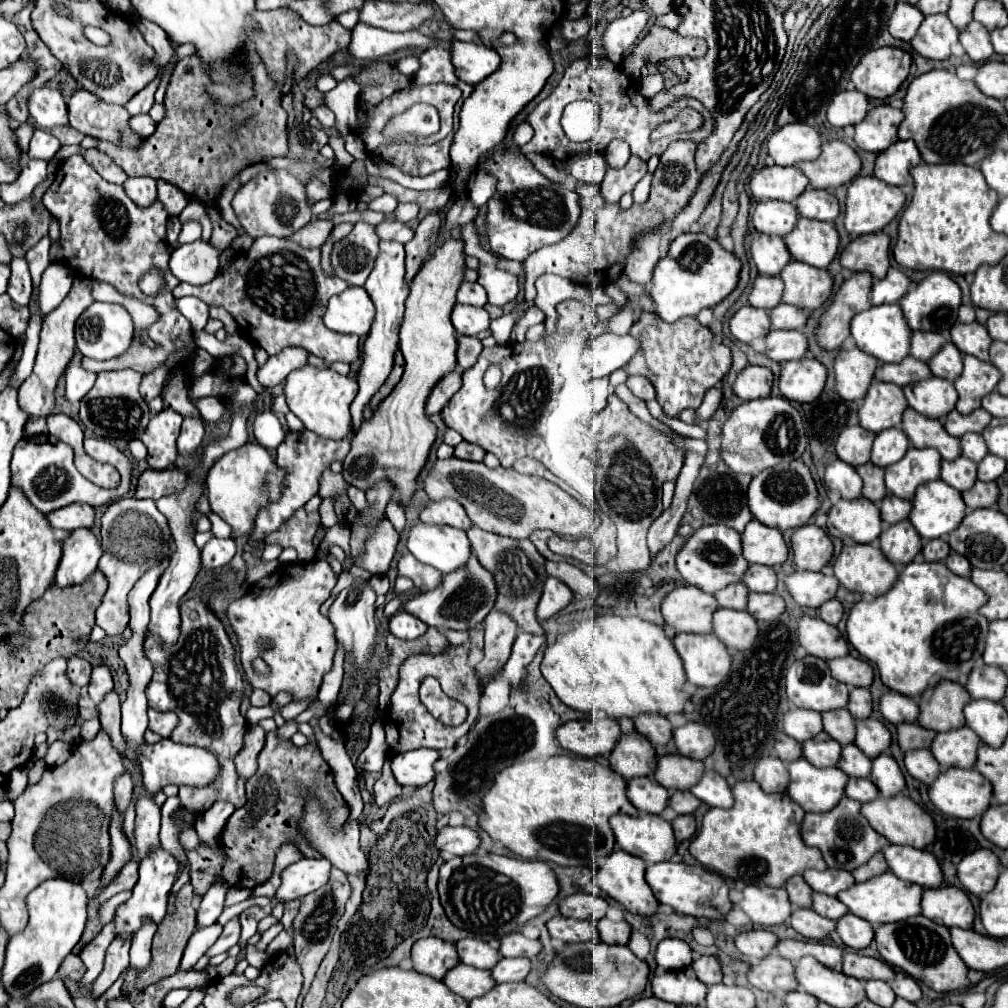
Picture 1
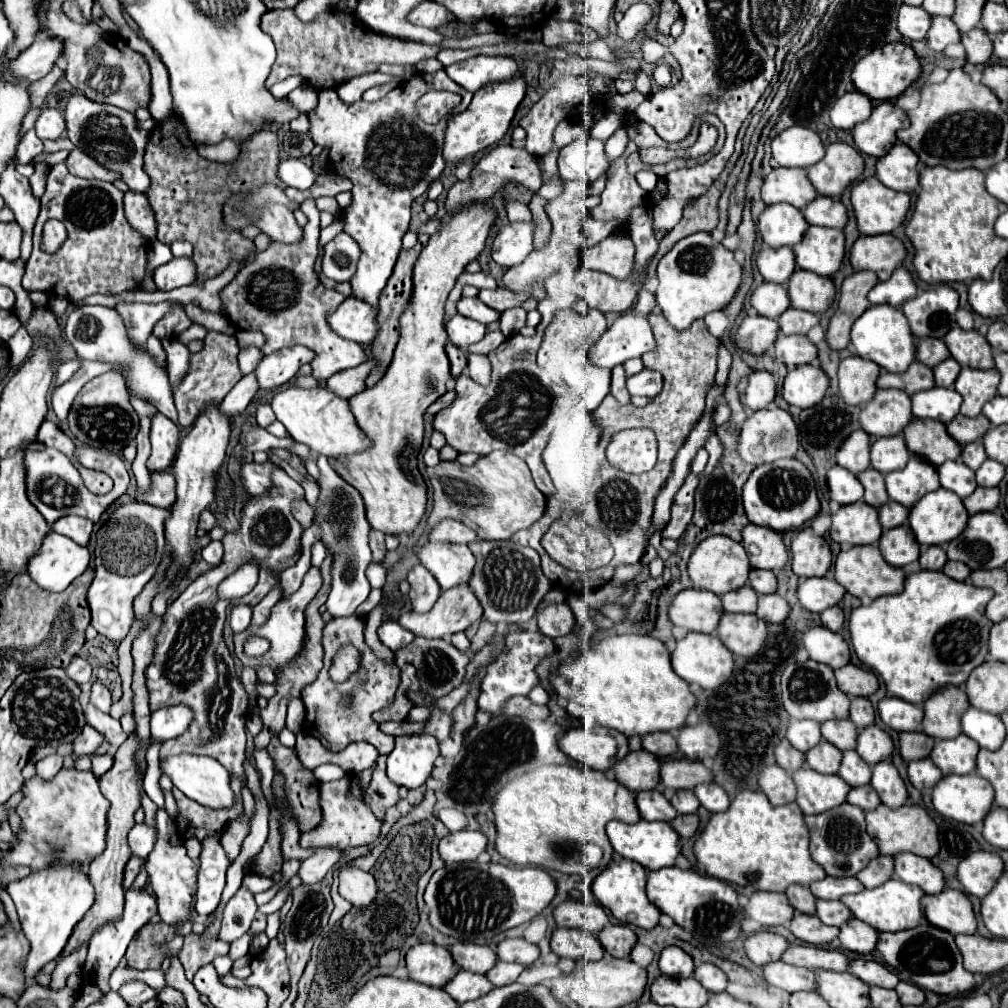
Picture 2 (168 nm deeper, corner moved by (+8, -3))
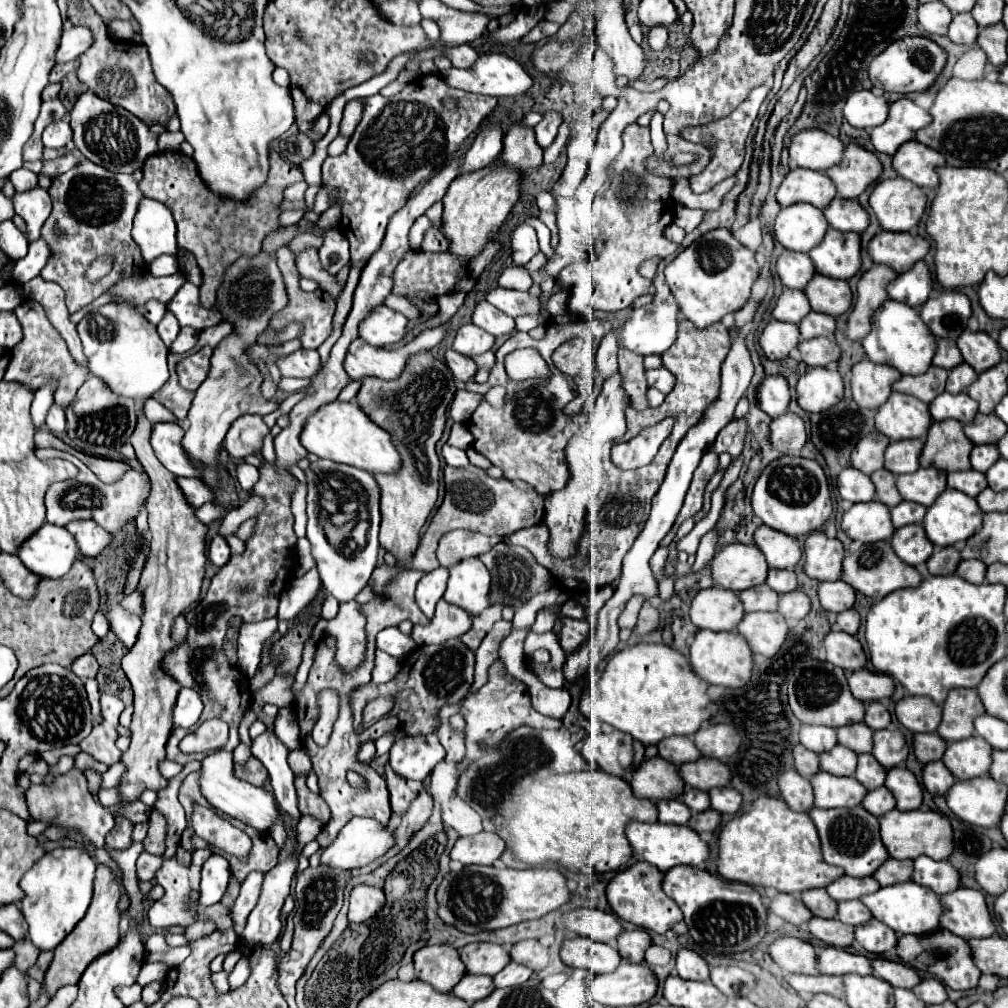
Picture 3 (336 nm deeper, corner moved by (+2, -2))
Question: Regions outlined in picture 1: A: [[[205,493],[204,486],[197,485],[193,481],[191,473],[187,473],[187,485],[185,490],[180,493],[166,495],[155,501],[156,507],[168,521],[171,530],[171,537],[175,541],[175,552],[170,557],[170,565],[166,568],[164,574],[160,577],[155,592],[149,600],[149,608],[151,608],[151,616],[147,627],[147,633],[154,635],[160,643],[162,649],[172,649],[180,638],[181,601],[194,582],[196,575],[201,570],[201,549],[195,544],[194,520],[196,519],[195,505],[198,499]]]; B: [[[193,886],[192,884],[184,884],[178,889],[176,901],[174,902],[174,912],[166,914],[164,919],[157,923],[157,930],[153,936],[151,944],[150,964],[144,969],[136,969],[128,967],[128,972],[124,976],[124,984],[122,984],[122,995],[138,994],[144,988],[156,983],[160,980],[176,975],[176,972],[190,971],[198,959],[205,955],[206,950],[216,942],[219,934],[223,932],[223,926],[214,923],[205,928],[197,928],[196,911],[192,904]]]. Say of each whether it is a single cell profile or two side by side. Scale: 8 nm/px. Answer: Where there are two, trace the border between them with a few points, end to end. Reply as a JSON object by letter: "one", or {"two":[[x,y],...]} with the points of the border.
{"A":"one","B":{"two":[[197,928],[185,943],[178,966],[179,970]]}}

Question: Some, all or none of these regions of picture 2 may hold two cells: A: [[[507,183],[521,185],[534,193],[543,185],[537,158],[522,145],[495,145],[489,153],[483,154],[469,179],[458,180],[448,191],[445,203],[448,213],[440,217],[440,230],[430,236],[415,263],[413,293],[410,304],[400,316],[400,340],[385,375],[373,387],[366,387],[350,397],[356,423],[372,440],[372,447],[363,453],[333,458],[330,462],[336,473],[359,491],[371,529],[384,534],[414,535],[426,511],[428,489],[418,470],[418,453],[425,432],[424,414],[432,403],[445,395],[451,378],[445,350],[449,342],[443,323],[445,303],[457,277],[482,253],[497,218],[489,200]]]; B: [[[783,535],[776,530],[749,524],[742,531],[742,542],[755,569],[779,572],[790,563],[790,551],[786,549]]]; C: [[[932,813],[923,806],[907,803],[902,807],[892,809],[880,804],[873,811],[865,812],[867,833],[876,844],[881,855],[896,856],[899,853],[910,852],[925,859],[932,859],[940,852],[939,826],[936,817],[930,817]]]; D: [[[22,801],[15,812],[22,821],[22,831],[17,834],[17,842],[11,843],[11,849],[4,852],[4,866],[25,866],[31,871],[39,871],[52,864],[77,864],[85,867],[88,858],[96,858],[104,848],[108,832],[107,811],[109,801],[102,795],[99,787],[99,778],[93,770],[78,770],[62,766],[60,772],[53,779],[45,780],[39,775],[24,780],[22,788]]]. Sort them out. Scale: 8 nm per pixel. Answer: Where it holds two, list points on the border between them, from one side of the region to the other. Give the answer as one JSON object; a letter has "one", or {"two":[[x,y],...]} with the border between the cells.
{"A":{"two":[[488,200],[467,202],[455,211],[448,213]]},"B":"one","C":"one","D":"one"}

